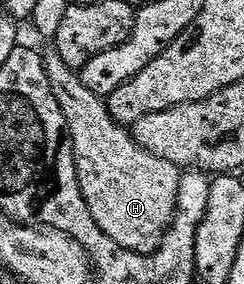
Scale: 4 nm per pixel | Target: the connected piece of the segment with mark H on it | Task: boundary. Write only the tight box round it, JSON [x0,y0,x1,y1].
[45,50,183,254]

